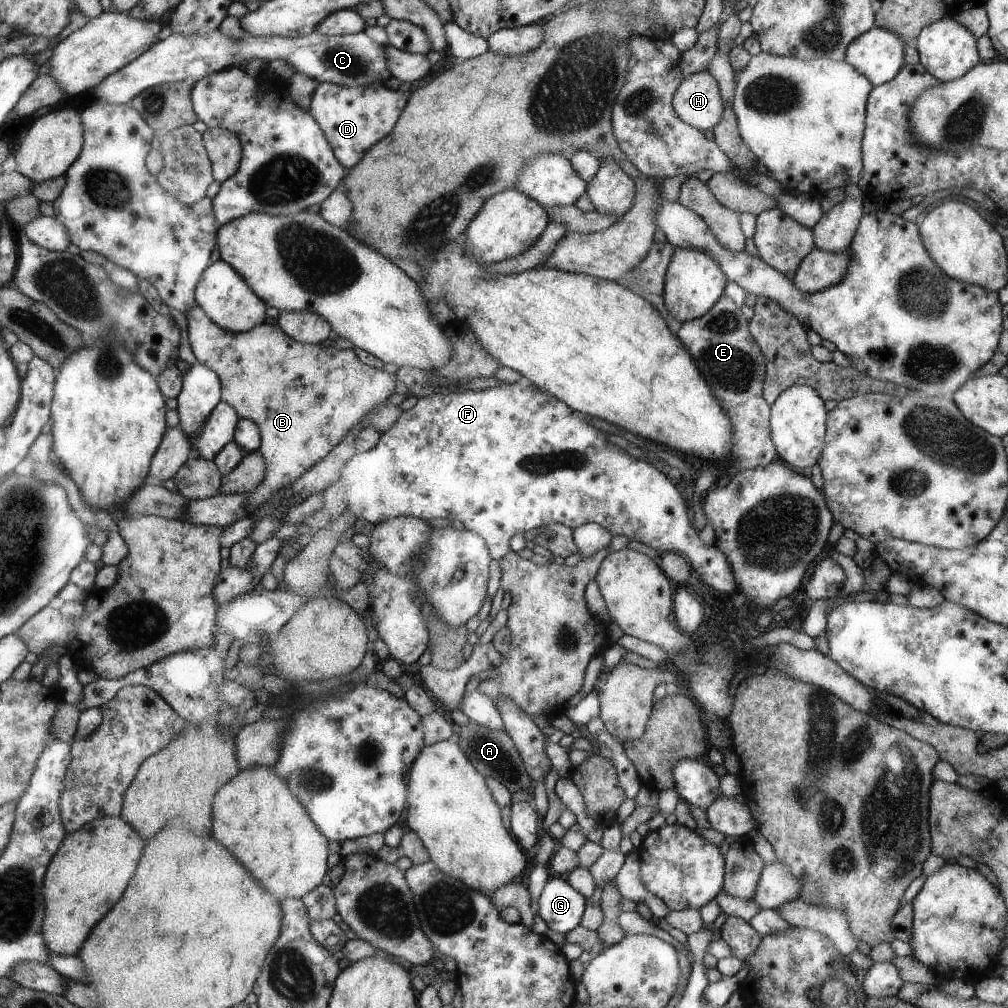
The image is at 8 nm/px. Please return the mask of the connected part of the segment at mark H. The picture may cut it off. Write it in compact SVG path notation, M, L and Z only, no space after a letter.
M709 71L683 78L672 97L676 114L690 127L711 130L721 120L721 97L717 81Z

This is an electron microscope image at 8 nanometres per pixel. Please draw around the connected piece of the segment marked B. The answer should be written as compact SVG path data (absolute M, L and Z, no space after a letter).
M197 304L189 307L184 312L184 315L186 316L187 321L186 329L191 352L197 359L197 362L201 363L203 366L209 367L209 370L212 370L220 379L221 401L229 403L229 406L232 406L236 410L236 413L241 419L252 420L258 426L260 434L258 451L264 458L266 473L264 480L260 482L260 485L256 486L251 493L247 494L249 512L263 504L276 490L282 489L285 485L292 483L301 473L304 473L305 470L309 469L315 461L321 460L329 450L335 447L338 442L341 442L345 433L353 428L356 422L360 422L360 418L363 417L365 413L369 412L375 405L387 401L387 398L394 392L395 375L387 373L380 368L378 369L377 367L369 366L365 364L365 362L361 362L353 349L336 350L333 345L324 347L324 344L322 343L300 343L297 342L296 339L289 338L289 335L286 335L278 325L269 325L264 321L260 325L254 326L252 329L242 333L235 334L229 331L223 332L221 331L221 327L217 326Z

